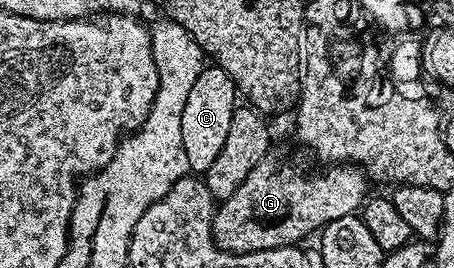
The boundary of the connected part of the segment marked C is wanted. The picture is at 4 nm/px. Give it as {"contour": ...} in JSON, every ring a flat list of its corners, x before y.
{"contour":[[214,64,202,67,198,78,195,78,194,85,191,86,190,93,187,94,180,123,183,152,192,173,204,174,223,150,227,132,230,130,231,118,237,110,235,98,237,99,237,91,226,71]]}

